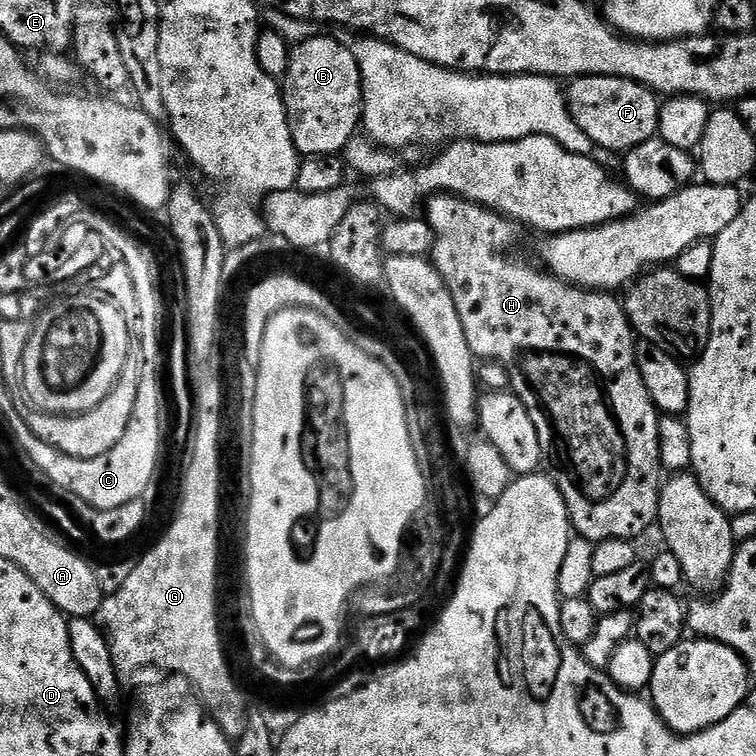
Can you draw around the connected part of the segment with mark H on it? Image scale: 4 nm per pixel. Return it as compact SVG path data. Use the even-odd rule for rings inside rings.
M441 194L433 196L427 201L426 209L428 208L428 214L426 214L427 224L434 234L434 242L432 243L432 251L430 253L430 261L433 267L436 268L438 274L443 278L445 286L448 288L450 294L453 296L454 306L457 307L458 318L461 319L462 329L465 330L466 342L469 343L469 348L472 351L474 357L479 358L481 361L496 361L505 368L508 372L508 384L511 391L516 393L517 398L522 402L522 406L526 406L526 410L530 414L530 422L534 422L534 430L538 430L538 442L542 446L542 461L545 465L552 464L550 469L550 475L553 482L558 486L558 490L562 494L562 498L566 502L568 507L568 519L572 521L572 527L575 535L584 536L588 540L593 542L599 542L602 540L631 540L635 541L636 536L640 536L648 527L657 523L660 514L660 489L662 487L662 469L660 466L660 447L658 446L658 426L660 425L661 413L656 411L654 402L650 398L650 394L646 390L646 386L642 382L642 374L638 370L638 362L636 361L636 345L638 343L638 337L633 329L632 323L628 321L628 313L624 311L624 305L619 299L615 300L615 295L609 294L604 290L589 290L587 288L577 288L574 284L568 284L564 280L560 280L557 276L553 276L551 272L547 270L541 270L539 267L531 268L528 264L523 264L520 260L507 260L504 255L511 250L516 244L516 231L518 231L518 225L516 221L508 219L506 216L501 216L499 212L492 212L488 208L484 208L480 204L475 204L469 200L462 199L461 196L449 196L447 194Z

